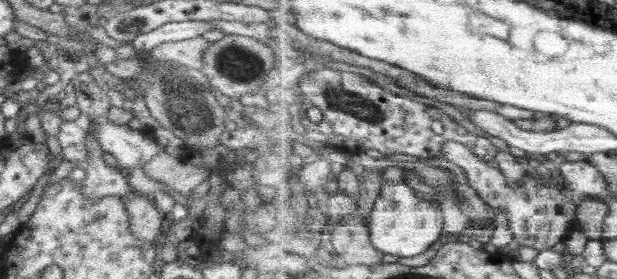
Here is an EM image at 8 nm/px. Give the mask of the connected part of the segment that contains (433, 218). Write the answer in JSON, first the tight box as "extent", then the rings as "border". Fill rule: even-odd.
{"extent":[370,183,445,257],"border":[[[408,183],[382,188],[370,217],[371,241],[377,249],[401,257],[417,257],[433,247],[443,235],[445,213],[442,200],[427,200]]]}

